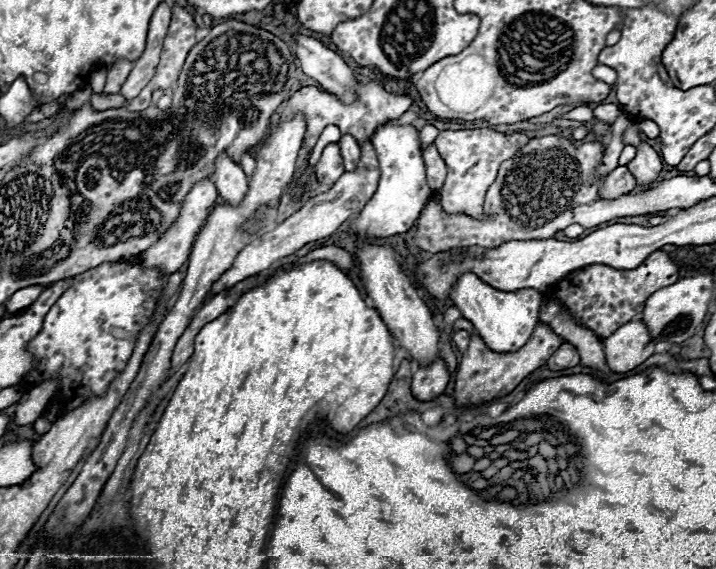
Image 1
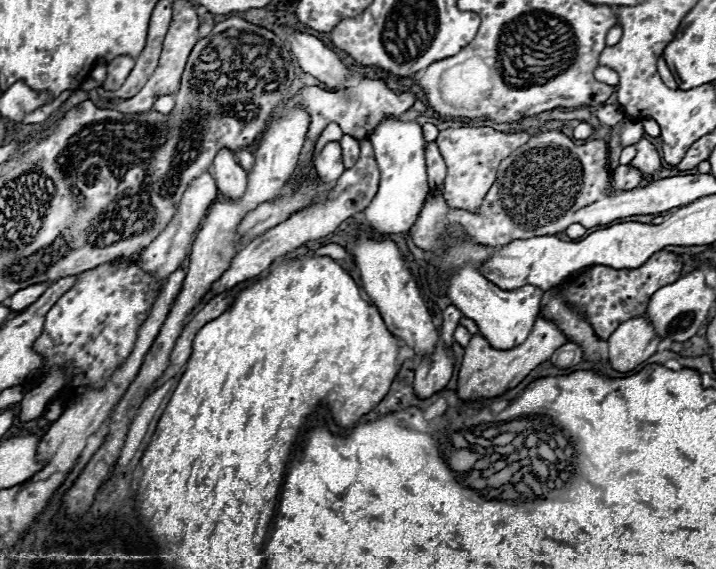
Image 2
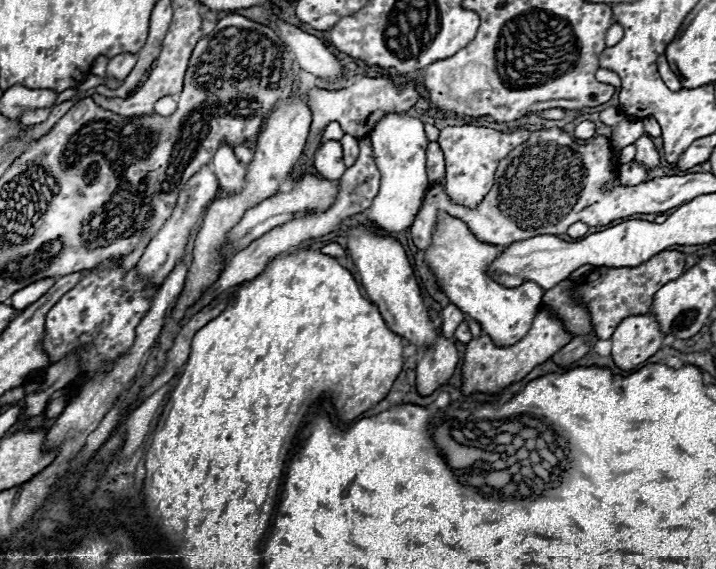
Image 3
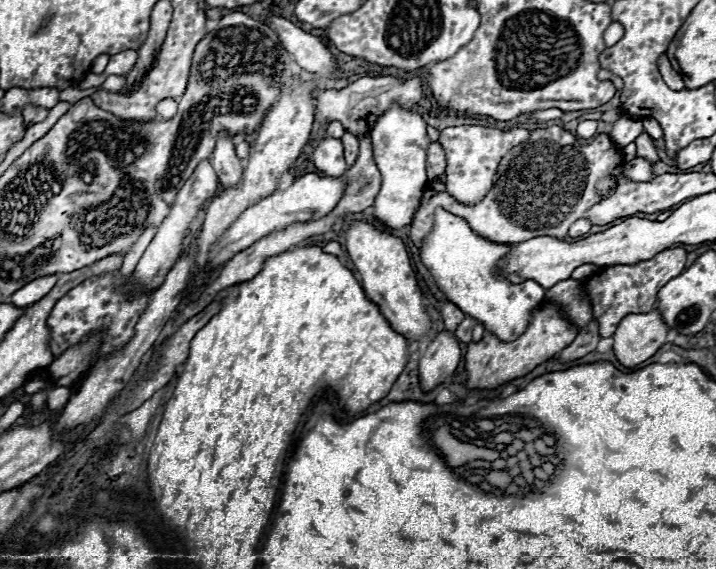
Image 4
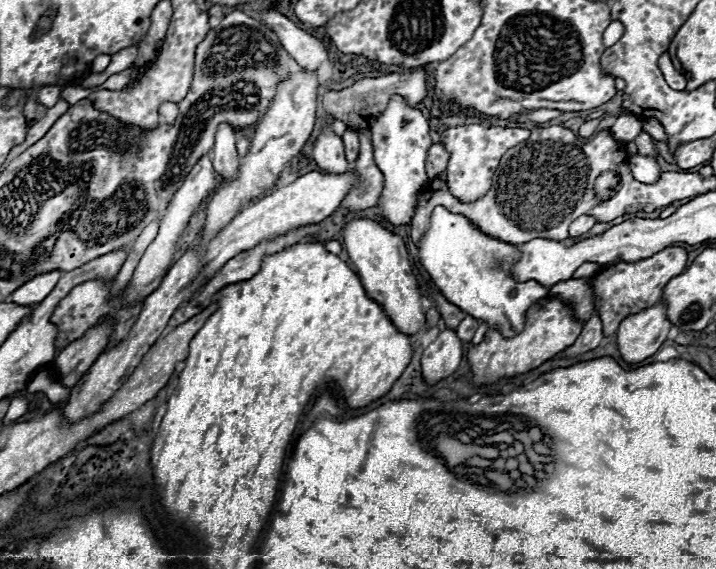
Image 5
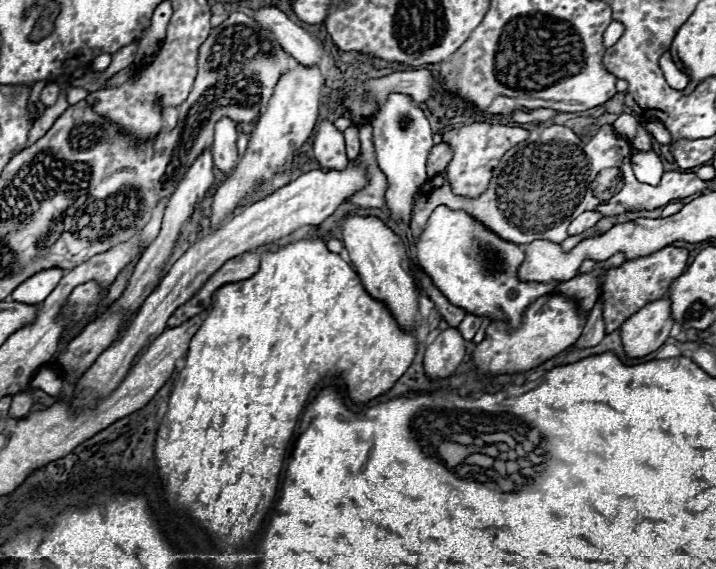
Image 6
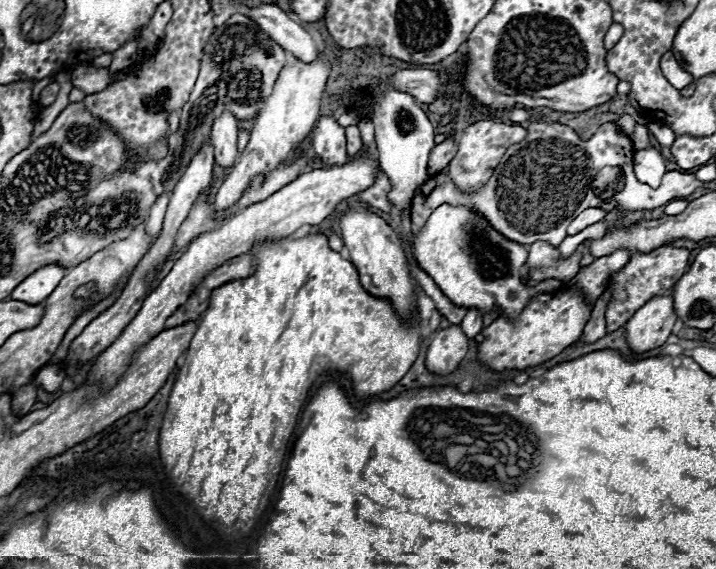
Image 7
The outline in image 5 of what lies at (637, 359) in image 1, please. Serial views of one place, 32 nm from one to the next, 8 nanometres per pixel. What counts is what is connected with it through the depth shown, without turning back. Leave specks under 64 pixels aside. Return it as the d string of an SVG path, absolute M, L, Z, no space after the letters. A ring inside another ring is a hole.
M666 304L654 306L628 316L618 328L618 348L624 362L634 364L652 356L668 338L672 324L666 316Z

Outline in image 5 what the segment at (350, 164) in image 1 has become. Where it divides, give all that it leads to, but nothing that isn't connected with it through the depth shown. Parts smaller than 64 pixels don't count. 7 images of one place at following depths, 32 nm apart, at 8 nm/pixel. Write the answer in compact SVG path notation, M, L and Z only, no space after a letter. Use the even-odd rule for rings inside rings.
M348 128L342 134L342 138L344 138L344 146L346 146L346 160L352 164L358 158L358 132Z

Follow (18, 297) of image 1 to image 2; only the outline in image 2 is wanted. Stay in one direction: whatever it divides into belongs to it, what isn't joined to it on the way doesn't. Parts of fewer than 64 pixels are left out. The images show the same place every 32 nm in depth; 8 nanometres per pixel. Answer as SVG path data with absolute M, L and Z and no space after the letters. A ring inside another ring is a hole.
M38 282L38 284L32 284L32 286L26 286L22 290L18 290L14 294L14 300L10 298L10 310L14 312L20 312L22 308L28 308L34 300L38 300L38 296L42 296L42 292L46 292L46 288L50 286L52 282Z

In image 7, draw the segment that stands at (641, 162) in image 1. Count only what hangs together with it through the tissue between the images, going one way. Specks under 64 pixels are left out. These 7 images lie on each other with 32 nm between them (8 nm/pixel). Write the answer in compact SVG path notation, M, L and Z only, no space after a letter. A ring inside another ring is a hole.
M636 124L636 126L634 126L634 132L632 132L632 142L634 142L634 148L636 148L636 150L648 148L648 146L650 146L648 128L642 126L642 124Z

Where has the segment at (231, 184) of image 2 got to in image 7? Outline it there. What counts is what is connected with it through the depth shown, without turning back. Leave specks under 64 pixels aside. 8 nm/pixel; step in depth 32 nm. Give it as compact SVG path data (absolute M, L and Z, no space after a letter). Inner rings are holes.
M226 110L212 124L214 158L216 164L220 164L222 168L230 168L238 156L236 138L238 138L238 120L234 118L232 112Z

